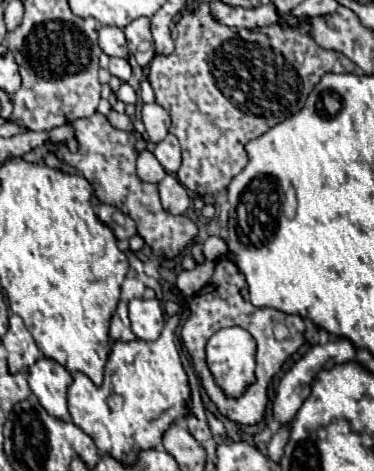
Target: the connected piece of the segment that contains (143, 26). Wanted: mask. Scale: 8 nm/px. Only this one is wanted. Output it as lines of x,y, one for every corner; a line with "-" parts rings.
139,17
139,19
131,21
123,31
127,35
127,45
129,45
131,53
137,51
137,45
141,41
151,41
151,29
149,29
149,19
147,17

